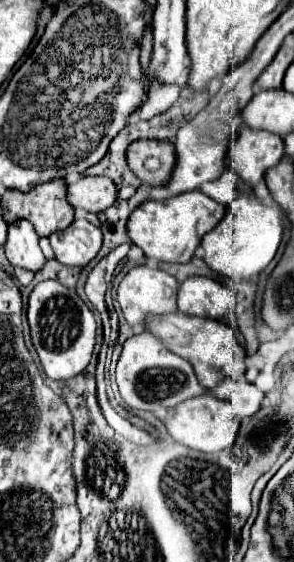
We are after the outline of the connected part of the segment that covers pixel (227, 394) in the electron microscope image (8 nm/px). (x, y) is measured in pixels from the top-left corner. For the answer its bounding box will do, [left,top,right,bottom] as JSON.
[210,378,264,418]

